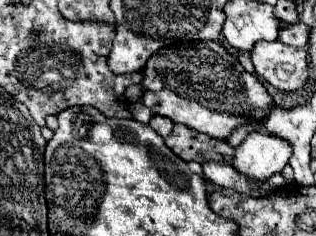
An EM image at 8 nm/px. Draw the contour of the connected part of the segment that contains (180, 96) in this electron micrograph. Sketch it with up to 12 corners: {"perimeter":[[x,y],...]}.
{"perimeter":[[218,41],[164,47],[142,73],[154,115],[228,139],[272,97]]}

